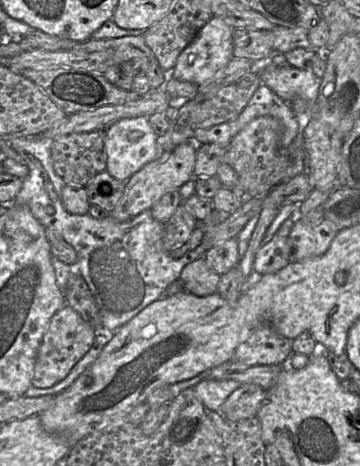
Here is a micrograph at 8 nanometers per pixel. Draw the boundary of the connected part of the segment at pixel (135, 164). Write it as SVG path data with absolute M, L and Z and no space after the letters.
M147 116L123 118L105 130L106 171L114 178L125 182L144 165L156 159L157 134Z

